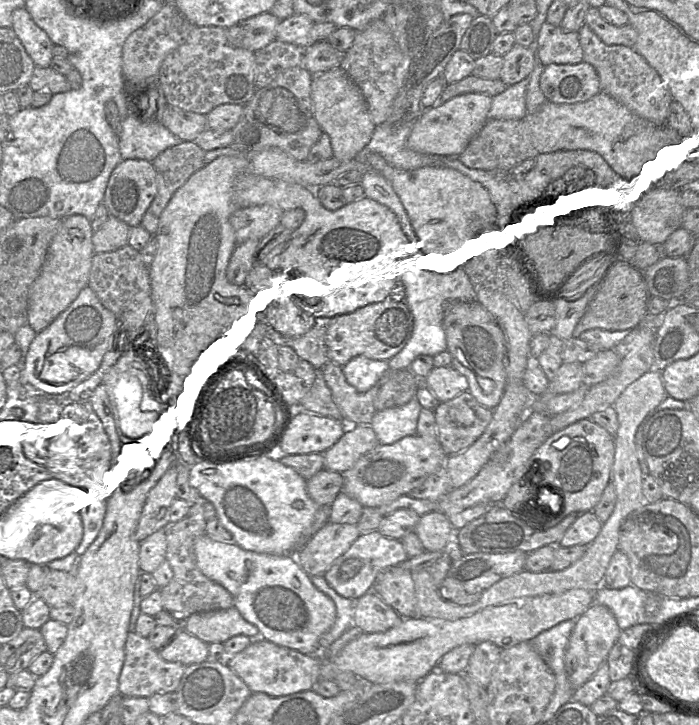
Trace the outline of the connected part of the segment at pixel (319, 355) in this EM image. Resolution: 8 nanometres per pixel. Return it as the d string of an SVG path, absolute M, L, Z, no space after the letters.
M316 317L313 327L301 336L284 336L286 345L295 350L302 360L311 363L318 371L327 362L325 320Z

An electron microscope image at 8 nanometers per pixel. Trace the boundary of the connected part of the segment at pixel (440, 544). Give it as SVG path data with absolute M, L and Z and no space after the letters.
M431 511L420 516L414 533L420 539L424 550L429 552L443 550L456 540L456 530L440 511Z

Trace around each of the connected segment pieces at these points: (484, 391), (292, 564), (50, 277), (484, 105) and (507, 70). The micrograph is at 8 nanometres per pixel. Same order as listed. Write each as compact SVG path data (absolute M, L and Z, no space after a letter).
M477 300L445 301L443 328L451 365L468 381L468 391L482 406L493 410L506 386L504 335L495 317Z
M206 533L195 539L193 550L200 571L231 594L233 607L246 621L258 628L262 639L324 660L319 639L333 626L336 619L336 606L330 597L312 584L311 577L301 568L294 555L256 553L241 548L233 541L215 540Z
M72 215L61 219L60 228L48 247L41 272L29 292L27 324L36 334L47 328L88 285L92 257L95 254L92 235L91 220L85 216Z
M465 93L424 109L413 122L408 148L423 154L458 157L488 120L491 103L487 95Z
M515 44L502 58L503 66L499 79L507 86L526 79L535 67L535 53L532 49L518 44Z

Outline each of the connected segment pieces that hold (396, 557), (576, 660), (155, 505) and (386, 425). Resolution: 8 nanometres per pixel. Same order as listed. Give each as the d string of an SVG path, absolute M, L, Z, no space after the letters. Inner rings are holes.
M379 531L362 533L349 549L339 556L325 572L327 583L341 596L357 600L372 591L377 576L383 570L400 565L408 559L401 541L383 536Z
M593 603L582 615L575 620L574 628L571 632L568 647L565 653L565 668L567 677L573 690L578 689L588 681L598 670L600 665L607 661L608 654L621 634L614 614L605 606Z
M172 451L161 458L150 474L152 487L147 493L136 529L136 539L139 542L187 514L189 503L176 498L176 479L176 461ZM171 502L172 508L168 511Z
M416 397L407 403L376 410L370 426L380 444L392 444L406 436L417 434L417 420L422 407Z

